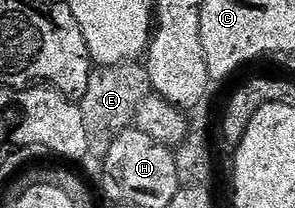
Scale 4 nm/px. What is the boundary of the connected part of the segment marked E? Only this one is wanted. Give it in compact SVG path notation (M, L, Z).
M130 61L106 67L97 65L90 70L87 89L79 97L79 106L87 125L92 158L97 158L97 161L104 160L115 137L119 137L134 126L140 103L152 91L151 77L148 76L148 69L144 62Z

